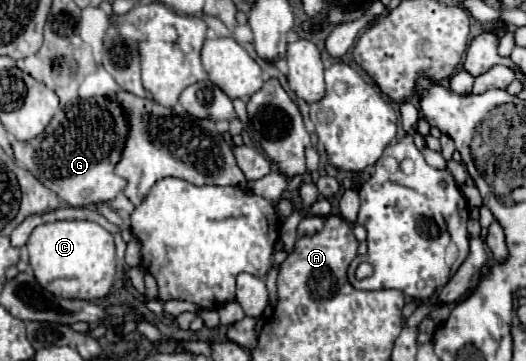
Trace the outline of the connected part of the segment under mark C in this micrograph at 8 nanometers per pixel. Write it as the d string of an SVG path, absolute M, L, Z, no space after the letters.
M54 221L38 225L28 239L30 267L36 281L56 297L74 297L84 301L108 295L114 273L116 253L112 235L92 221Z

